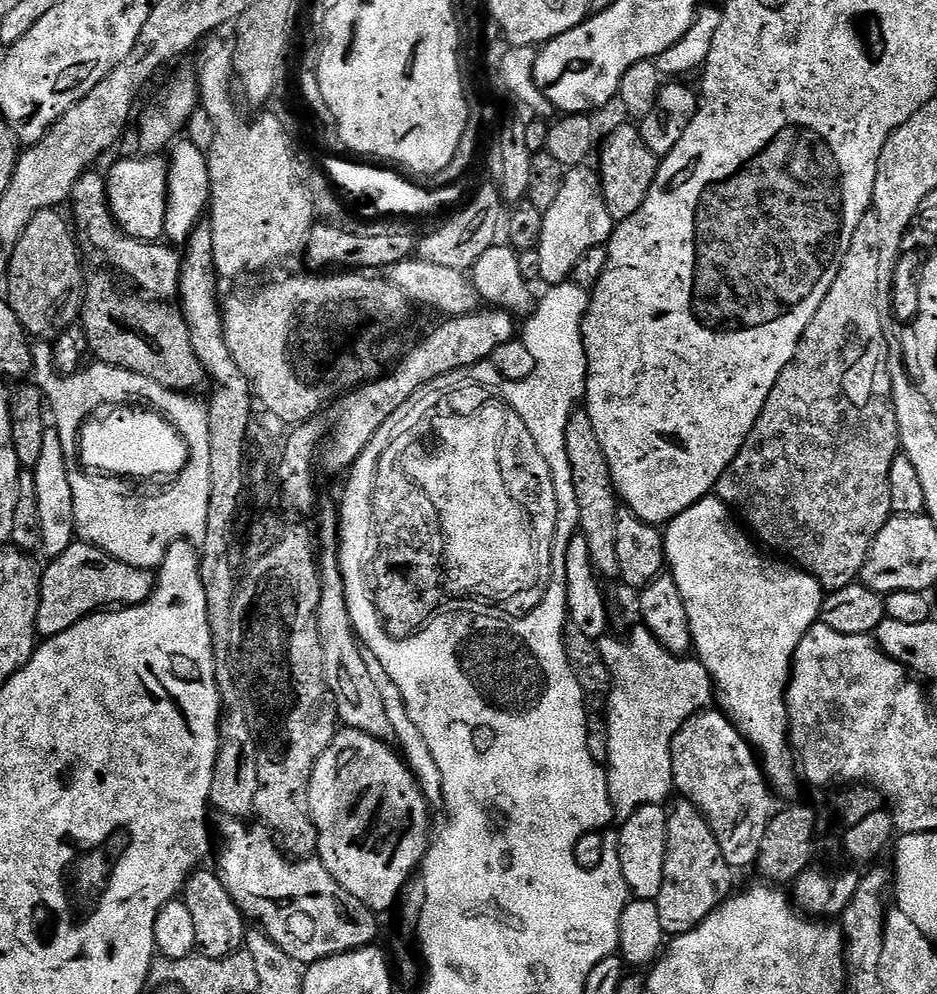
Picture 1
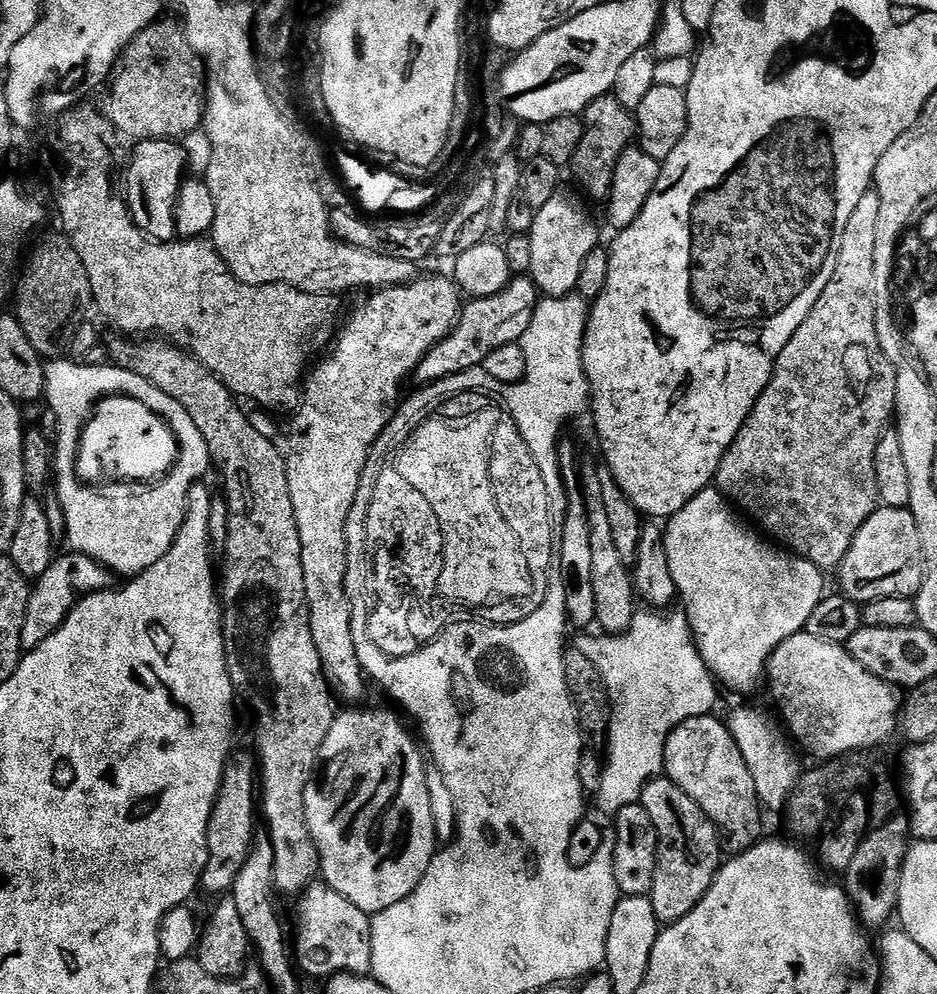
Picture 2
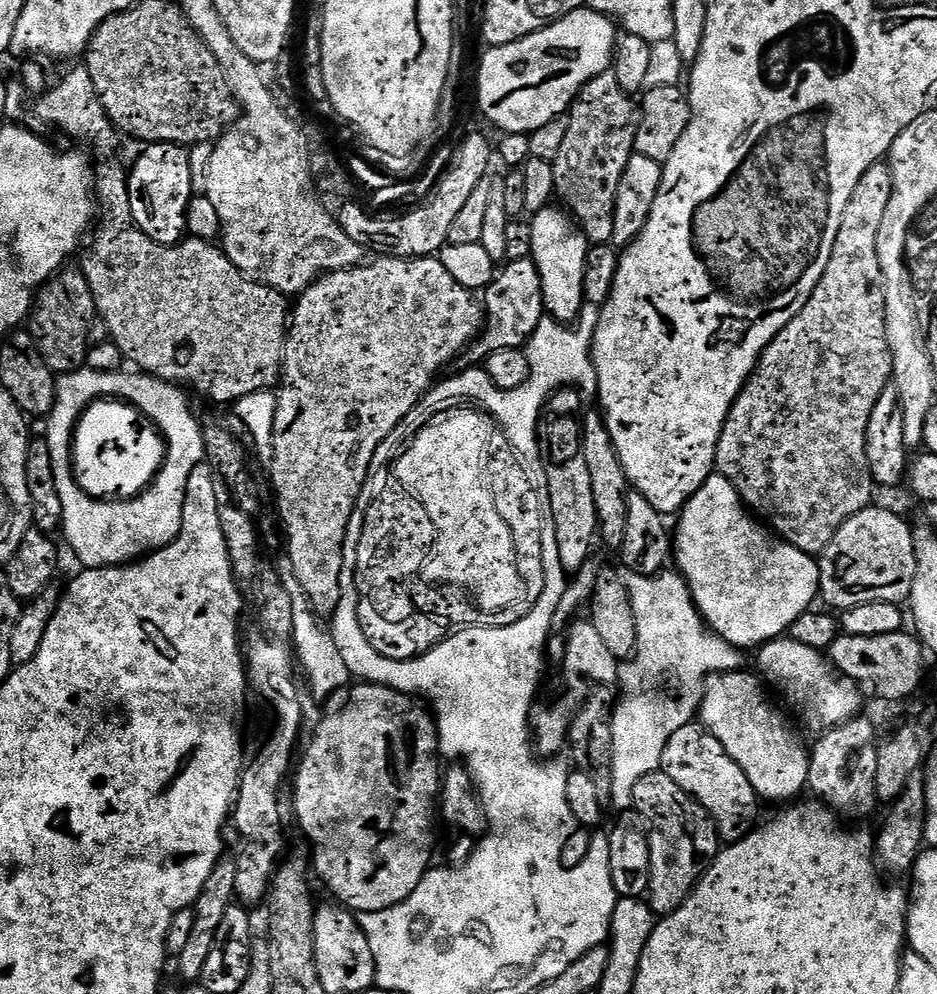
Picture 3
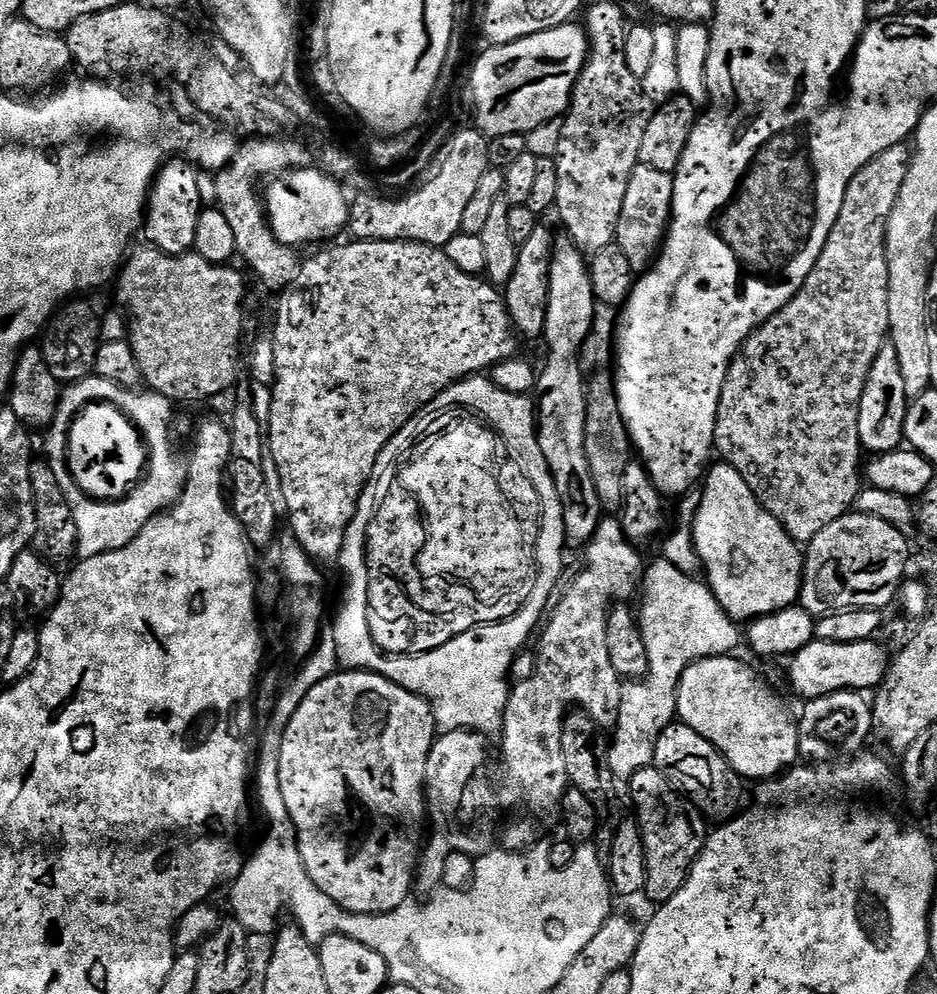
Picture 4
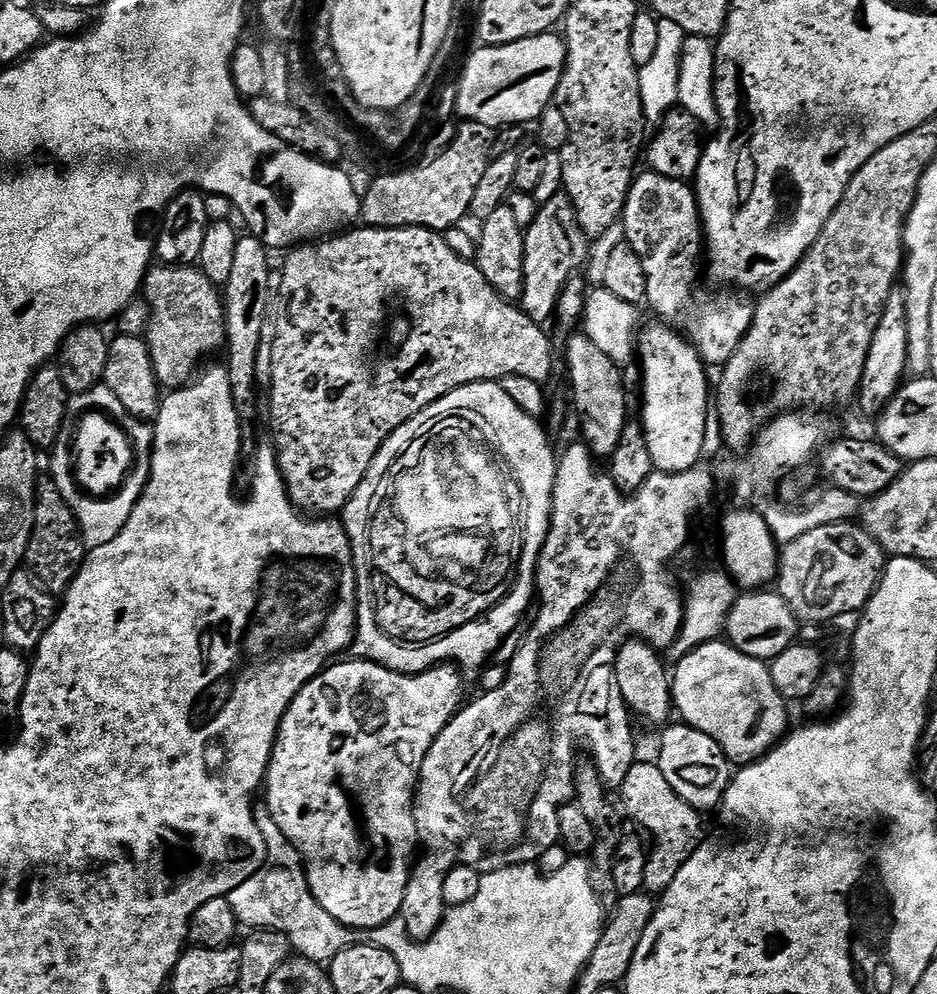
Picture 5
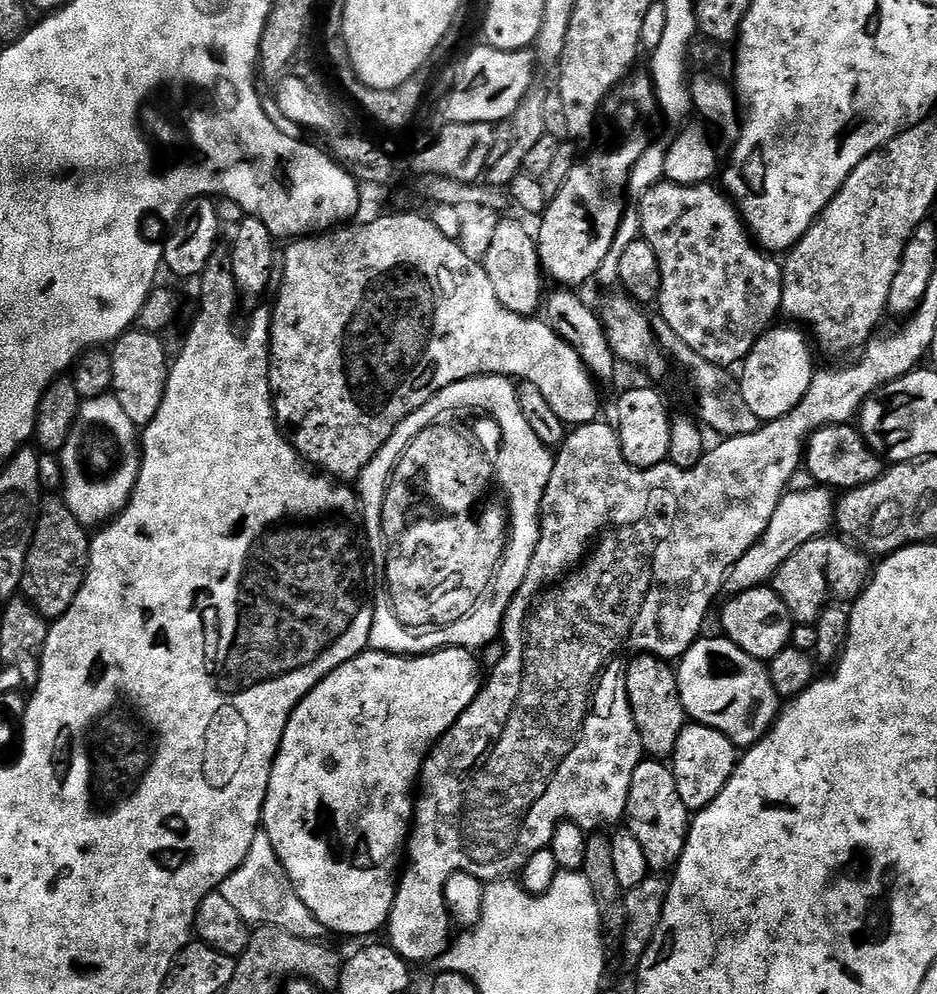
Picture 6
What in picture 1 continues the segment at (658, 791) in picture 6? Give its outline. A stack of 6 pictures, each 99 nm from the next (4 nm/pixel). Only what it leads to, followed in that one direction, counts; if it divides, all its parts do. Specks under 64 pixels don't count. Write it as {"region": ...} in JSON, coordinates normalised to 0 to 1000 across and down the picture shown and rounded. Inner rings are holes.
{"region":[[[727,804],[725,808],[713,817],[707,895],[699,906],[707,936],[713,944],[741,936],[783,897],[783,875],[771,863],[771,851],[766,851],[756,825],[734,805]]]}

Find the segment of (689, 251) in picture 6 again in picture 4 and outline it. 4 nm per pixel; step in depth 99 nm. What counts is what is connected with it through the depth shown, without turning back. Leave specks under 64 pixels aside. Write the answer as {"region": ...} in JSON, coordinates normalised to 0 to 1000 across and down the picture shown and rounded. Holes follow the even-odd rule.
{"region":[[[682,164],[672,175],[672,188],[664,203],[664,219],[660,219],[657,244],[664,247],[668,261],[680,276],[686,275],[699,263],[707,242],[713,235],[713,222],[717,219],[717,200],[719,187],[718,174],[698,171],[698,167]]]}

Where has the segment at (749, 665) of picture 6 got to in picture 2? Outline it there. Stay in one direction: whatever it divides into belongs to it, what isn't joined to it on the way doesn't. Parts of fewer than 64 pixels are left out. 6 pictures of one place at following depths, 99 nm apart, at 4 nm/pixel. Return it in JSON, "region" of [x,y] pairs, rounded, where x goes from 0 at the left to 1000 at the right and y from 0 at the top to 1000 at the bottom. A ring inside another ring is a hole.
{"region":[[[785,712],[778,720],[775,720],[775,727],[788,755],[792,755],[792,763],[796,763],[796,771],[800,771],[800,783],[805,783],[805,791],[809,795],[812,810],[819,816],[821,813],[824,817],[836,818],[856,778],[856,770],[854,771],[854,765],[850,762],[851,754],[843,747],[842,741],[835,735],[834,729],[829,725],[828,729],[818,717],[810,716],[807,712]]]}

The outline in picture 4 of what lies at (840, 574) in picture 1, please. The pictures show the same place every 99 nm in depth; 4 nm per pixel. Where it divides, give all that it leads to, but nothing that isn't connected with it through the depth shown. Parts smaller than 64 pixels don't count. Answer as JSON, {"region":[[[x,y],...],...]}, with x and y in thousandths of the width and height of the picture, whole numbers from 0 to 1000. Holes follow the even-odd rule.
{"region":[[[968,144],[950,147],[950,151],[941,151],[941,155],[937,155],[937,159],[933,159],[927,165],[920,167],[920,171],[916,171],[916,175],[911,175],[911,179],[903,191],[903,199],[899,203],[894,223],[890,223],[890,231],[886,235],[886,239],[882,239],[882,247],[864,276],[864,280],[860,280],[856,292],[852,292],[852,296],[847,296],[843,305],[835,308],[835,312],[830,312],[830,316],[823,318],[790,349],[790,354],[782,360],[779,372],[775,376],[775,384],[771,388],[771,400],[766,404],[766,416],[764,418],[763,454],[773,458],[769,459],[772,466],[783,469],[783,473],[788,473],[788,477],[792,477],[792,481],[796,481],[796,489],[800,489],[800,493],[805,493],[811,508],[822,517],[826,517],[826,521],[830,521],[830,525],[835,525],[837,532],[851,545],[869,542],[874,535],[882,533],[882,529],[886,529],[886,525],[904,519],[906,515],[910,514],[920,490],[920,463],[918,467],[920,452],[916,441],[916,412],[920,404],[920,392],[924,392],[924,380],[928,380],[928,368],[933,368],[933,360],[937,360],[941,348],[949,341],[948,285],[950,276],[948,275],[946,231],[950,215],[961,198],[963,183],[967,183],[970,160],[971,149]]]}

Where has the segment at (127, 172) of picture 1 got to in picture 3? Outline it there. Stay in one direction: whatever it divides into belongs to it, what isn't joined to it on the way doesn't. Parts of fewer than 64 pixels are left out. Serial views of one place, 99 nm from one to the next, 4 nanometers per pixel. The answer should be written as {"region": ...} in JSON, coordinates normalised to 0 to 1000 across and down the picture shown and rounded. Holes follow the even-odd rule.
{"region":[[[160,145],[153,151],[137,173],[141,224],[164,243],[191,245],[201,233],[201,205],[207,196],[202,150],[191,145]]]}

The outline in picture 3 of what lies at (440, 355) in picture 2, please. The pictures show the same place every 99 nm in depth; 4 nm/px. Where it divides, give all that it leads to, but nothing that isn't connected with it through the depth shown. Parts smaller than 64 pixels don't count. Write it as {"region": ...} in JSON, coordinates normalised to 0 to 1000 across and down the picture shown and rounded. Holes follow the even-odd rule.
{"region":[[[547,262],[539,265],[528,275],[528,281],[519,291],[519,329],[497,351],[498,365],[504,368],[515,367],[527,352],[559,350],[564,342],[574,332],[583,315],[578,300],[578,280],[569,262]]]}

